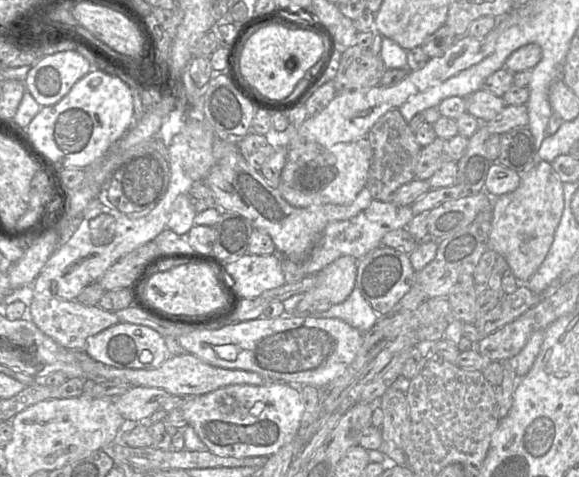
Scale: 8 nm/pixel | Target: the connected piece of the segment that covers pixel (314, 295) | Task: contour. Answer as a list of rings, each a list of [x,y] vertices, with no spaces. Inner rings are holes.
[[[342,256],[323,268],[317,275],[314,287],[304,293],[296,311],[307,311],[313,303],[322,300],[333,305],[345,301],[355,288],[356,260],[351,256]]]

